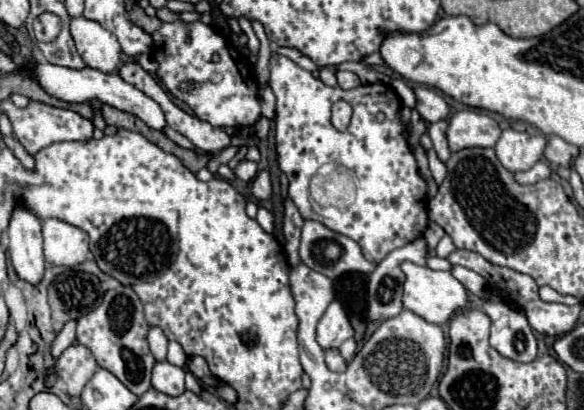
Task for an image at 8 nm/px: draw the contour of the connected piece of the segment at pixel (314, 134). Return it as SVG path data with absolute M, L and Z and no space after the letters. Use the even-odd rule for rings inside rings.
M281 54L271 56L271 80L269 86L275 92L277 98L277 116L275 116L275 140L277 140L277 156L279 156L279 168L289 178L289 198L299 208L301 216L305 220L317 220L325 224L327 228L345 234L363 248L363 256L369 262L381 262L391 250L401 248L415 238L423 236L427 228L427 182L421 178L417 160L407 144L409 130L401 120L401 100L395 94L393 88L377 82L377 84L361 84L349 92L341 88L325 86L319 78L315 78L311 72L299 68L293 60ZM337 100L347 100L353 106L353 116L345 132L339 132L331 124L331 106ZM327 162L343 164L355 180L357 186L357 198L355 202L343 212L343 218L325 218L317 214L309 200L309 182L313 174Z

